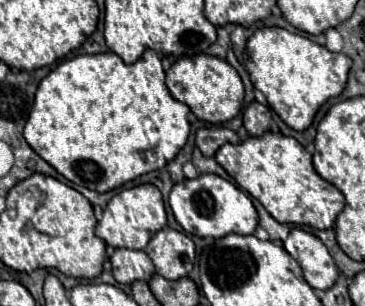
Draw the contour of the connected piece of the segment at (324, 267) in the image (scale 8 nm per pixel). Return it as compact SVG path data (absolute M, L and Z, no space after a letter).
M292 228L284 248L302 266L306 282L316 290L328 290L338 278L338 268L318 236L302 228Z

